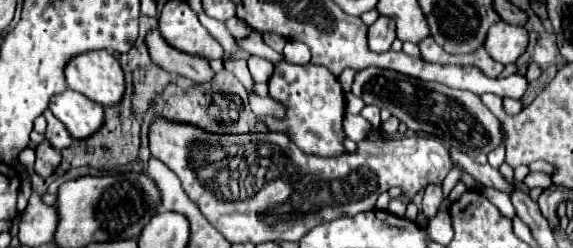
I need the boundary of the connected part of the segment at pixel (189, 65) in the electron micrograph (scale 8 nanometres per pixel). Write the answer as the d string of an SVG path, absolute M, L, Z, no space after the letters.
M157 30L149 34L147 46L149 46L149 54L153 62L159 64L163 70L167 70L173 76L183 76L193 82L207 82L215 74L207 60L195 58L195 56L189 56L185 52L171 48Z

